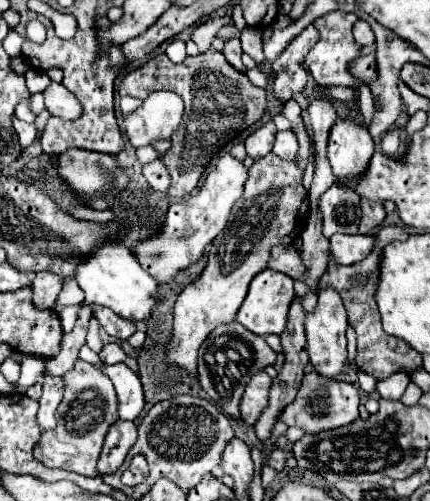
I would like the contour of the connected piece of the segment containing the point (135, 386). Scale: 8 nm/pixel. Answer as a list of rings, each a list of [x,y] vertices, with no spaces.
[[[84,345],[80,349],[80,359],[92,361],[95,367],[98,367],[111,379],[114,387],[116,387],[116,393],[118,393],[118,401],[120,401],[120,409],[118,409],[120,411],[120,419],[134,421],[142,413],[142,409],[146,405],[140,379],[124,363],[118,363],[118,365],[103,363],[96,353],[92,353],[88,349],[88,345]]]

